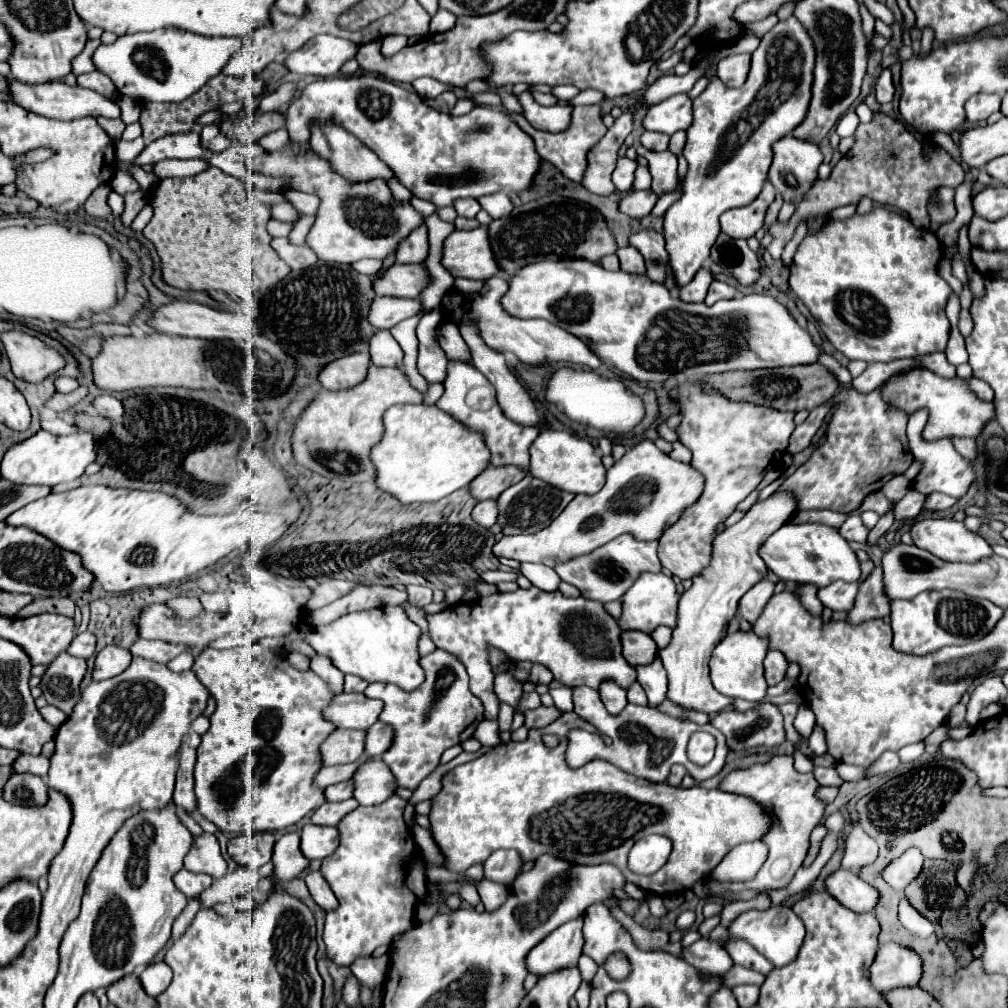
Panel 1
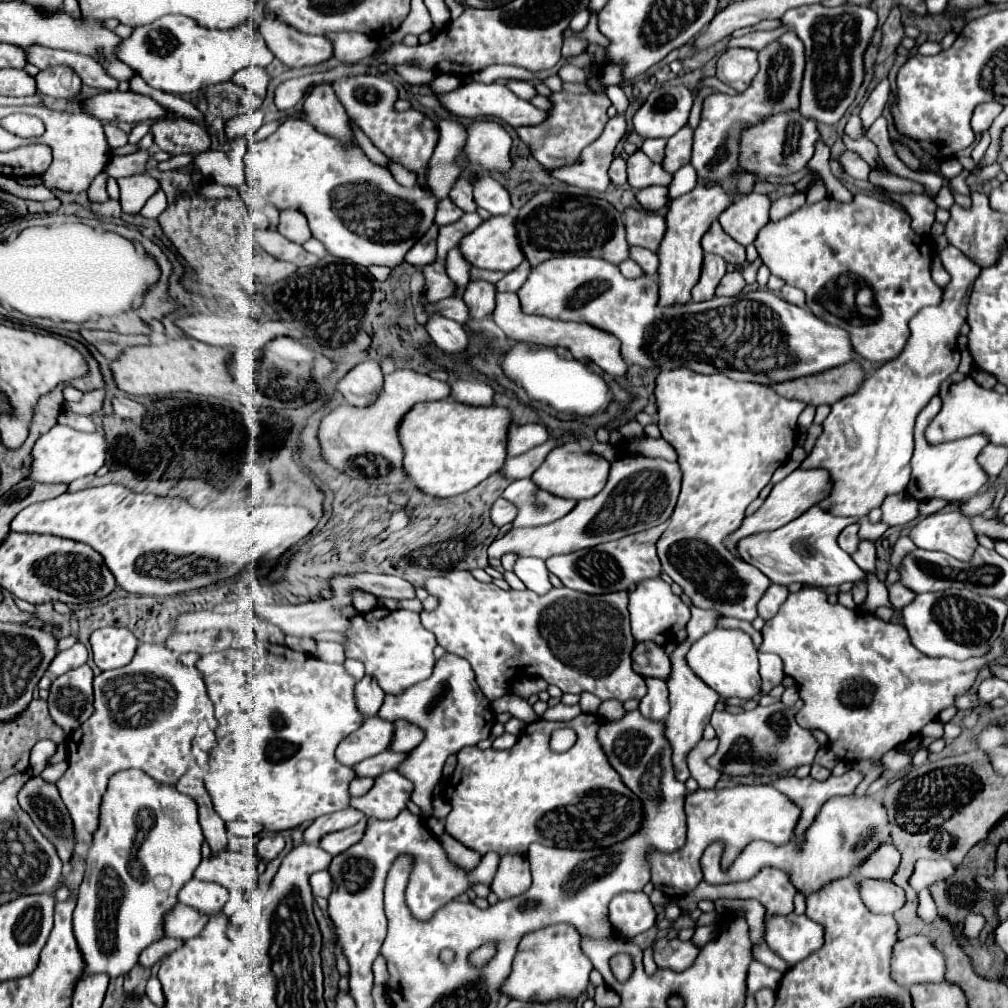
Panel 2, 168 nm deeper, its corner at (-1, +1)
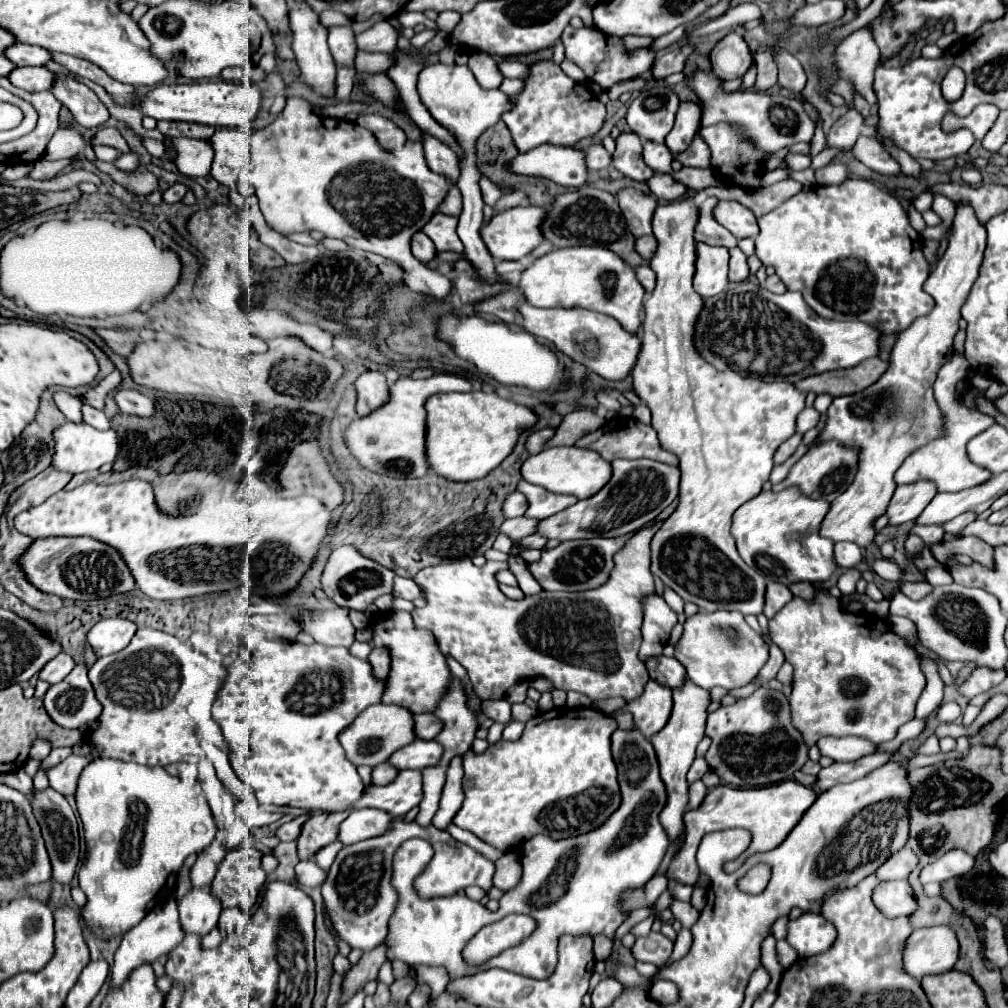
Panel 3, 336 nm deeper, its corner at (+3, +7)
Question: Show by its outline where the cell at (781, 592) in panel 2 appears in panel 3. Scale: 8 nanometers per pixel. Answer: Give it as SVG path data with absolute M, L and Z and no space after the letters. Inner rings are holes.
M776 581L766 585L766 607L764 607L764 615L768 619L772 619L794 595L790 593L790 589L786 585L780 585Z

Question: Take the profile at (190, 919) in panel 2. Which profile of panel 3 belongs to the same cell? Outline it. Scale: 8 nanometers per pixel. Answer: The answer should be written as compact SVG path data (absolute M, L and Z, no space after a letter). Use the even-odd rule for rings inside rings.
M168 899L160 905L156 905L134 929L130 929L124 935L124 939L122 939L122 943L114 955L114 969L110 973L110 989L124 985L136 967L140 967L144 963L154 963L158 957L168 955L176 945L180 945L182 939L184 939L184 931L180 929L180 917L178 917L176 901Z

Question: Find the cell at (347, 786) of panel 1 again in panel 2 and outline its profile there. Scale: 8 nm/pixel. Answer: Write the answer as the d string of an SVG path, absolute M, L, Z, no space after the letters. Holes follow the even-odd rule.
M356 777L356 779L350 781L348 793L350 793L350 797L358 797L358 795L364 795L370 787L372 787L372 779L360 779L360 777Z

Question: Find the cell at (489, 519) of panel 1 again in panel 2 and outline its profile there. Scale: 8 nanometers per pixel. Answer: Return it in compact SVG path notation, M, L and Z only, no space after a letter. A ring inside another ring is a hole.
M496 499L490 507L490 519L496 527L502 527L506 523L512 523L516 517L516 509L506 501L506 499Z

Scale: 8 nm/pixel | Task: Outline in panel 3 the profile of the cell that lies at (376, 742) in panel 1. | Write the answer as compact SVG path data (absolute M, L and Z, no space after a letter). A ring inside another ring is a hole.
M414 715L416 717L416 733L420 739L434 739L442 731L442 721L436 715Z

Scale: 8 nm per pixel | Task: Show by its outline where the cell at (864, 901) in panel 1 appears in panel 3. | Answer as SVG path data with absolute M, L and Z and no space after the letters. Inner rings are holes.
M882 881L874 893L874 905L890 919L908 917L916 911L914 891L908 881Z

